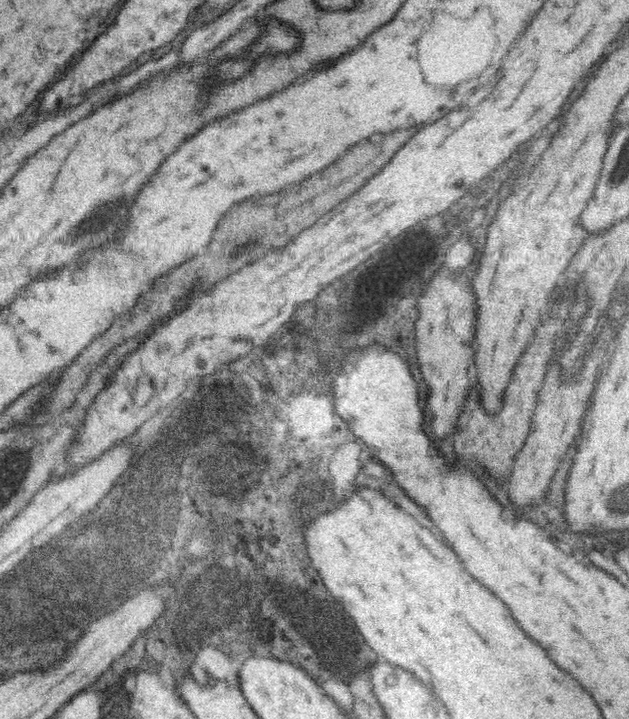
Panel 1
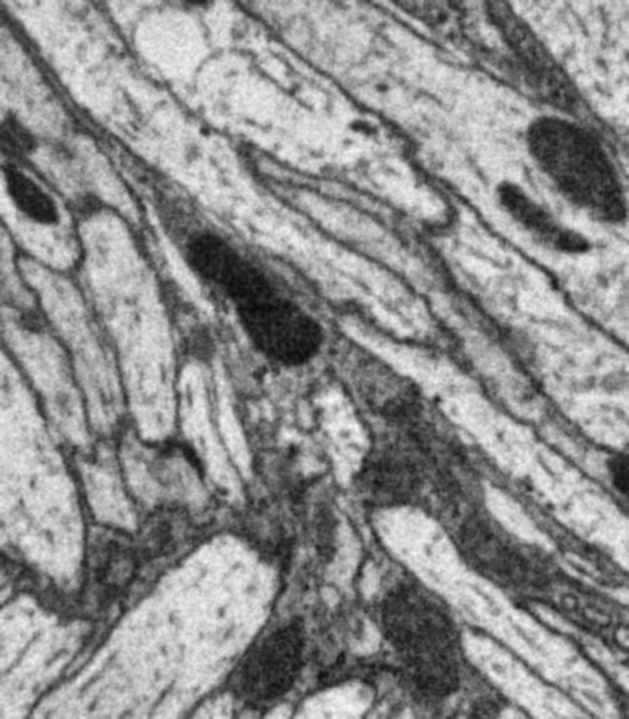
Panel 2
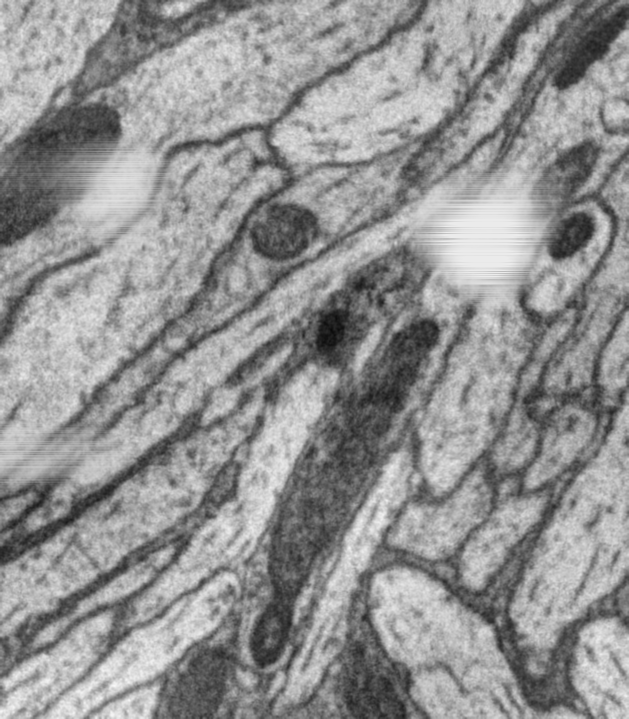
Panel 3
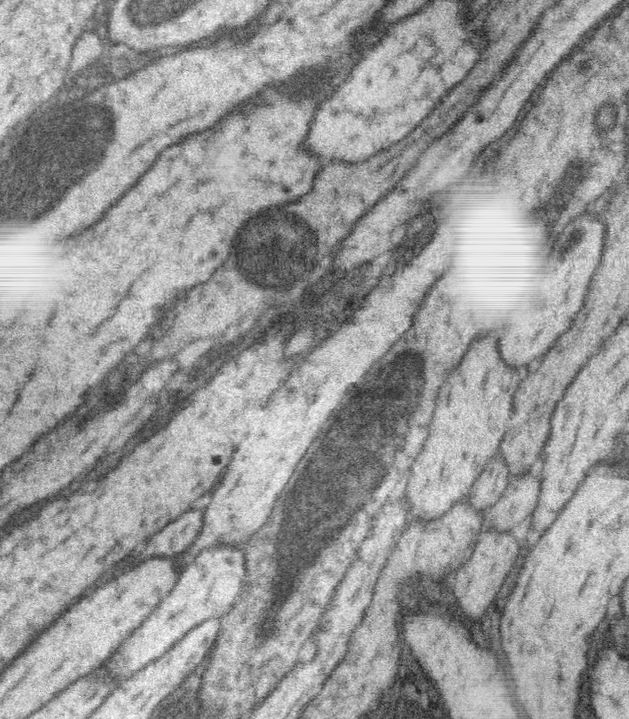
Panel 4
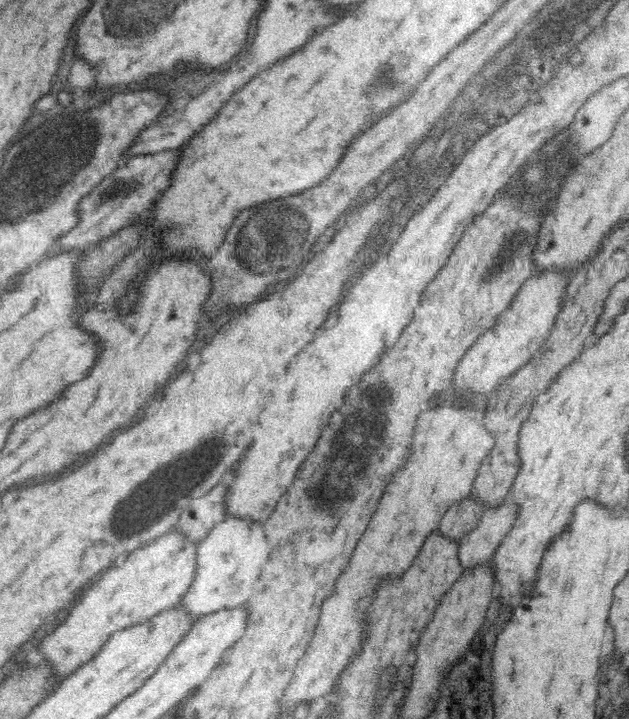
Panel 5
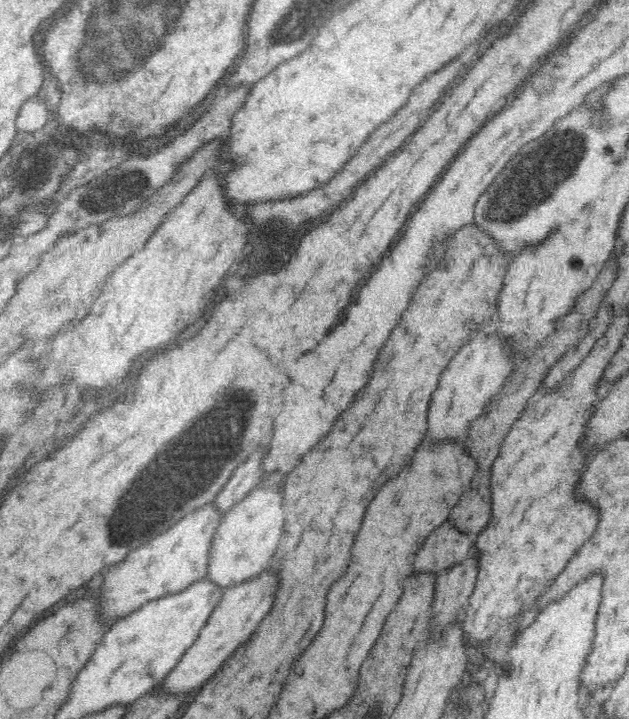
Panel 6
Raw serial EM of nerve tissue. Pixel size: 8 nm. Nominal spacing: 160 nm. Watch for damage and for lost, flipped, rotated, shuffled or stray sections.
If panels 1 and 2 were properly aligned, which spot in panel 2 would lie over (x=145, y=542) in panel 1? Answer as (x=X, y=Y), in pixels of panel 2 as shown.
(x=481, y=545)

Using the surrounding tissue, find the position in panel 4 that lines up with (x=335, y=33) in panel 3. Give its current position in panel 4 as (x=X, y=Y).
(x=323, y=31)

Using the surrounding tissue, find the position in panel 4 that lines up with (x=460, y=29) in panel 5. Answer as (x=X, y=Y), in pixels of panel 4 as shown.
(x=459, y=28)

